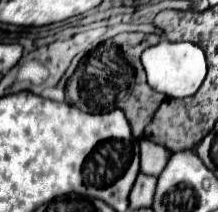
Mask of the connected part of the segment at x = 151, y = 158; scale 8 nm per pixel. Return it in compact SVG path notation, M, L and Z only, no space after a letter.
M143 138L141 140L141 172L159 176L165 164L169 162L171 154L173 152L169 152L165 146L157 146L155 142L149 142L147 138Z

